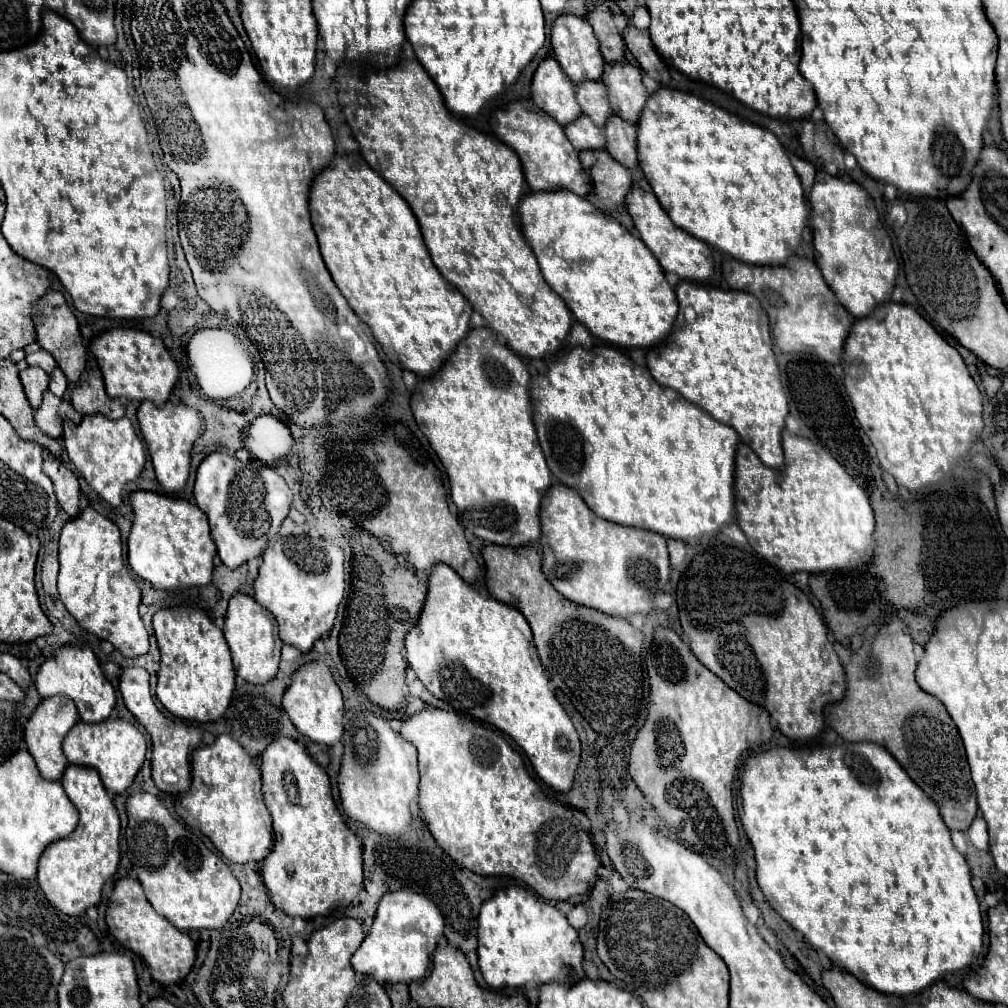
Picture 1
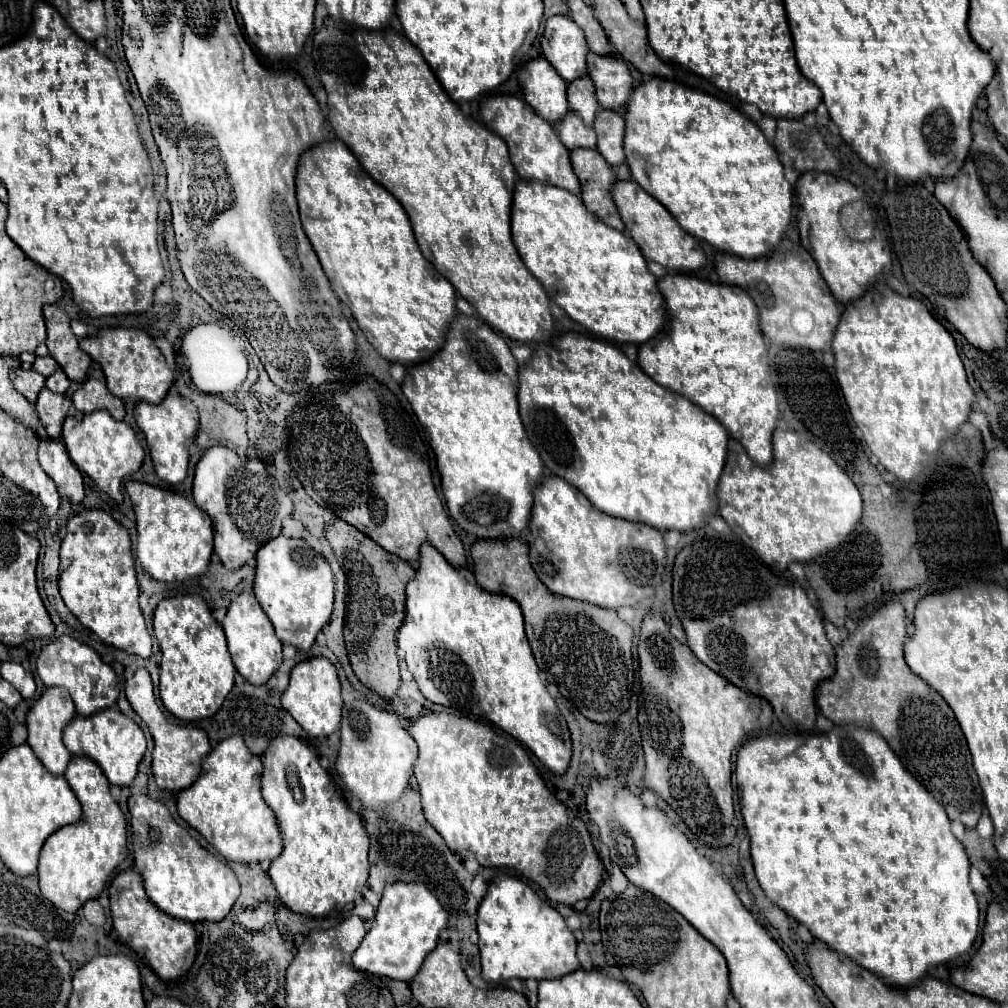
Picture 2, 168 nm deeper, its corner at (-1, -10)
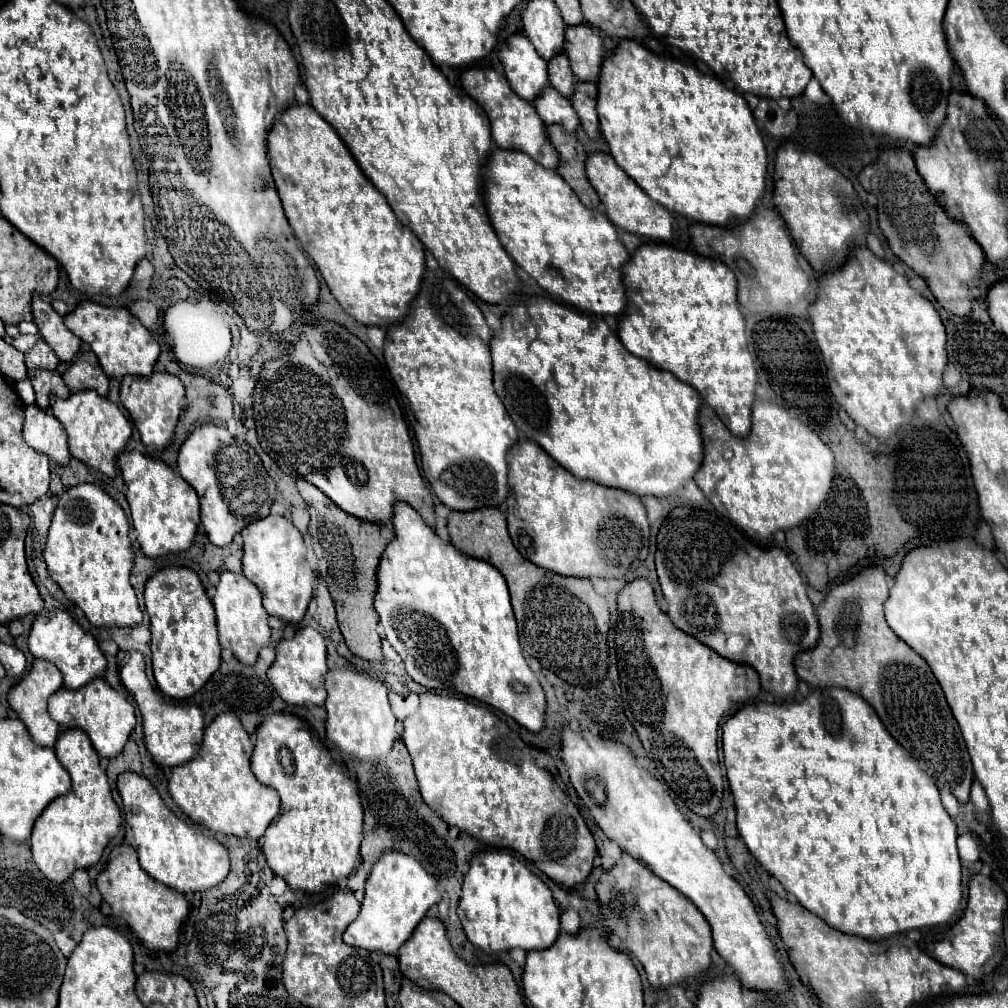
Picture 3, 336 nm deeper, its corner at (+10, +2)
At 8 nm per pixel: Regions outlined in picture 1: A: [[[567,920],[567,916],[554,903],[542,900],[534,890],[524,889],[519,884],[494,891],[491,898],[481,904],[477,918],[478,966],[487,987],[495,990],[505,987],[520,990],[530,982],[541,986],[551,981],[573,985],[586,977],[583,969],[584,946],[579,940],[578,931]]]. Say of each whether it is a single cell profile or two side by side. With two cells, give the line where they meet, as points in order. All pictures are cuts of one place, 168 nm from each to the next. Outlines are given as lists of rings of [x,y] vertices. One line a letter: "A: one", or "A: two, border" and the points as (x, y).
A: one

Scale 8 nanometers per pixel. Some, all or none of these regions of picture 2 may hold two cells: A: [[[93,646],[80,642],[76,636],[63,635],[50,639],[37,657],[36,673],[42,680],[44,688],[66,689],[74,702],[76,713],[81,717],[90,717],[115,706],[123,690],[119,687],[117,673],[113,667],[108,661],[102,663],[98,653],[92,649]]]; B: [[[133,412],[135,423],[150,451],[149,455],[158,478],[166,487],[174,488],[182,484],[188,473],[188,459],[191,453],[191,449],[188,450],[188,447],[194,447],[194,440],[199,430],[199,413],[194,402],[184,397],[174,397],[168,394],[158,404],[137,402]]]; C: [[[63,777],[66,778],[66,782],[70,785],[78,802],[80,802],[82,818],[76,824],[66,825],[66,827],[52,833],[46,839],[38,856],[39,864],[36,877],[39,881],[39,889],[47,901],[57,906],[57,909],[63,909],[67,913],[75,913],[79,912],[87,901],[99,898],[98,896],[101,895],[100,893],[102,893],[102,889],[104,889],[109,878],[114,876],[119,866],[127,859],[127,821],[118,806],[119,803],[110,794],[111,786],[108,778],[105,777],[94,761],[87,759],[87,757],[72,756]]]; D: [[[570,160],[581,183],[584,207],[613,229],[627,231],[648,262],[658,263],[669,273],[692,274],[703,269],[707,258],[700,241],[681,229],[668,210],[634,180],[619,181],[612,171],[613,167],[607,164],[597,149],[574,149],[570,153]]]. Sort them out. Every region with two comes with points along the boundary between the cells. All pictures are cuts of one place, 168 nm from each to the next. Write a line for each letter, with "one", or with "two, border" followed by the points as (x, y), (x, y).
A: one
B: one
C: one
D: two, border (618, 179), (611, 188), (611, 195), (626, 230)

